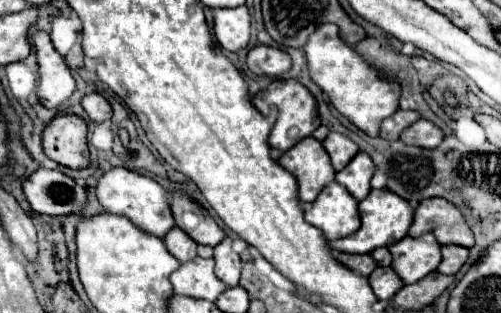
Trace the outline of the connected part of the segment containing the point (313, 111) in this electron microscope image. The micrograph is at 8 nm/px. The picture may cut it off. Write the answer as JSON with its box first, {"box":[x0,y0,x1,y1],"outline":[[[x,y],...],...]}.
{"box":[252,79,320,151],"outline":[[[278,79],[278,81],[272,81],[264,91],[260,91],[260,93],[256,93],[252,97],[252,105],[262,115],[274,115],[276,117],[276,123],[274,123],[274,127],[270,131],[270,137],[268,137],[268,145],[272,149],[288,151],[292,145],[296,145],[304,137],[308,137],[320,125],[318,105],[316,105],[314,97],[296,79]]]}

